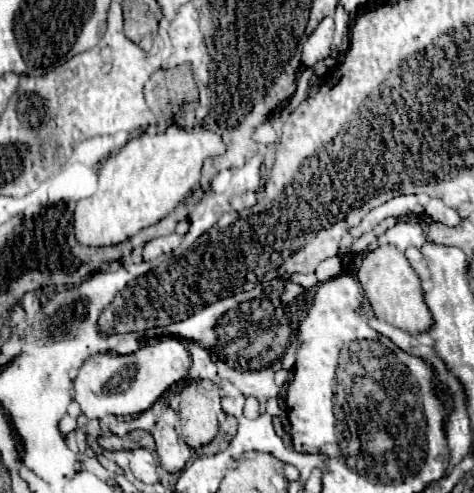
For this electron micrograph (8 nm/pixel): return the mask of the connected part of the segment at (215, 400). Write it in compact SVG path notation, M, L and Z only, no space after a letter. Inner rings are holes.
M191 381L181 391L179 419L183 439L191 449L209 443L217 435L219 415L219 387L213 381Z

